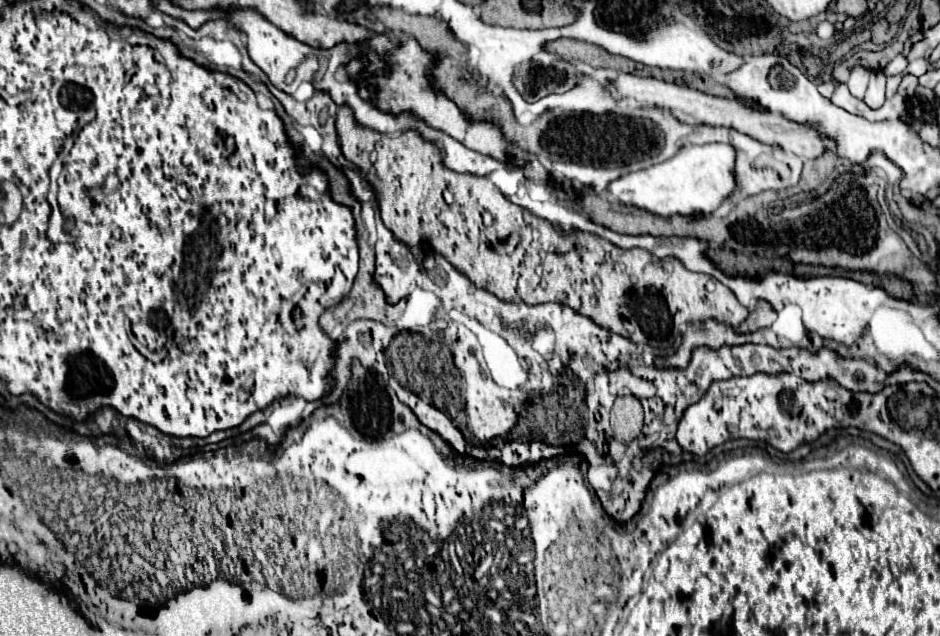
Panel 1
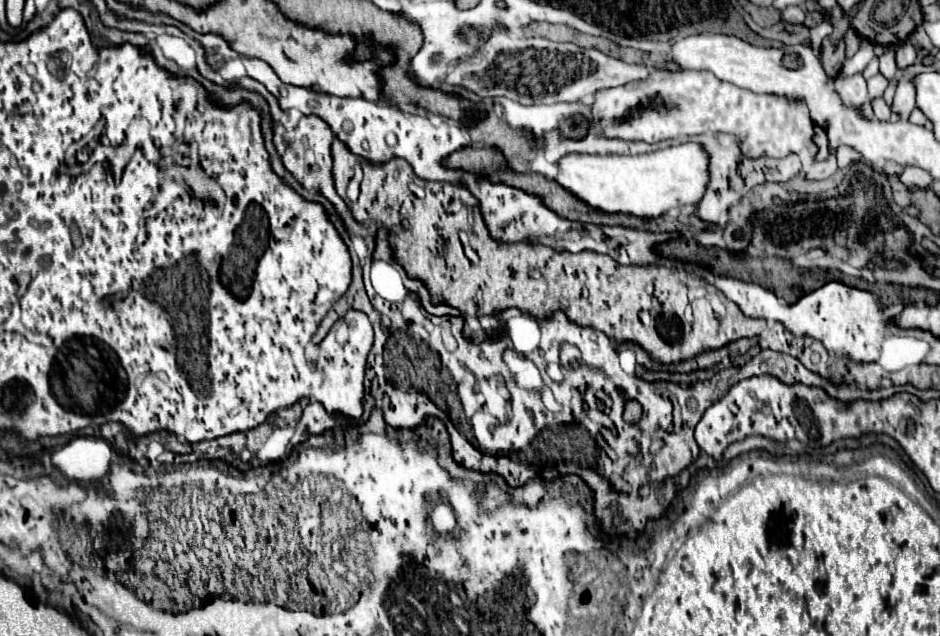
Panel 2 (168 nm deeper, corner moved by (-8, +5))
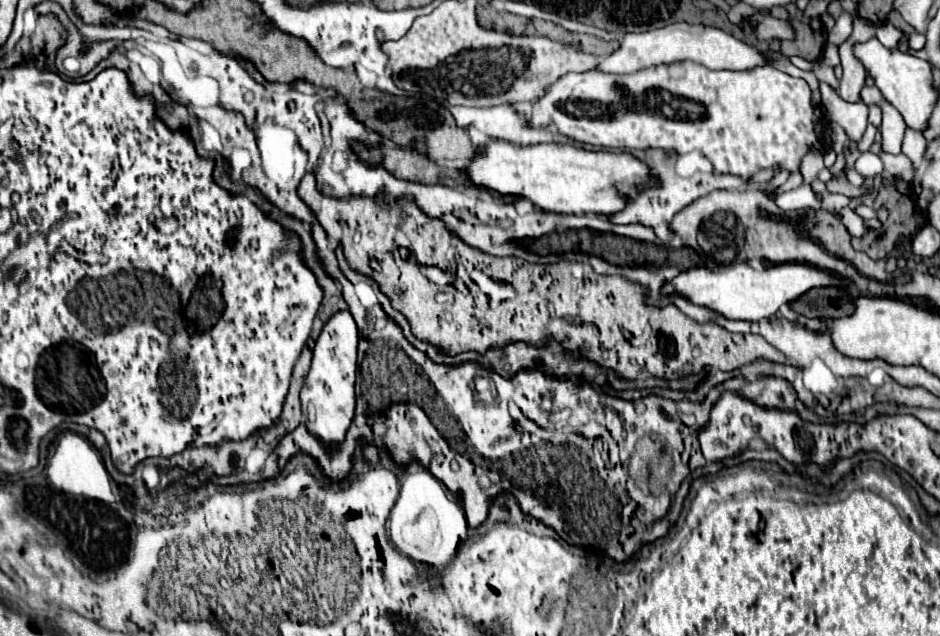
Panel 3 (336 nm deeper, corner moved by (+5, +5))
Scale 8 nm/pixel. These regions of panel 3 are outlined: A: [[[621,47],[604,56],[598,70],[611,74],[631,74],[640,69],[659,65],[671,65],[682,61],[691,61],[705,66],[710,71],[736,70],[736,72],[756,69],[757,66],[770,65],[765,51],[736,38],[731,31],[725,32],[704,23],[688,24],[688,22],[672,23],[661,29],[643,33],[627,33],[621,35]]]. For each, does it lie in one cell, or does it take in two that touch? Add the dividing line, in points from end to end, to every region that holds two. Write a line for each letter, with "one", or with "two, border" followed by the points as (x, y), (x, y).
A: one

